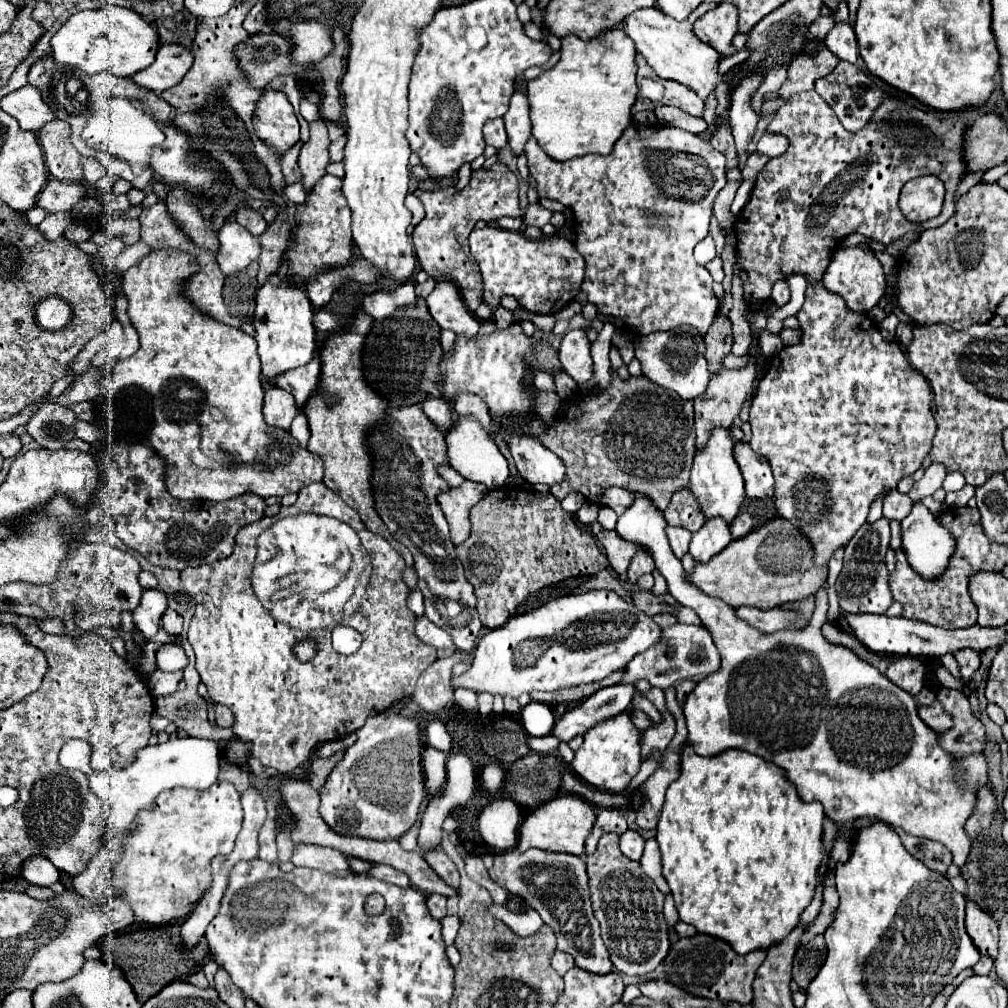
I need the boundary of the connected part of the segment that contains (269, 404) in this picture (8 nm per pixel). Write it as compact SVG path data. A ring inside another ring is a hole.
M266 387L264 391L264 419L266 423L280 427L280 429L290 429L292 419L298 415L298 407L294 397L280 389L280 387Z

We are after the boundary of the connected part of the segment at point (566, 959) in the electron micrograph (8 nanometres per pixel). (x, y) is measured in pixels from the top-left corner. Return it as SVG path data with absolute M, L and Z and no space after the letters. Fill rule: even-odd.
M556 951L554 957L552 957L552 967L554 967L554 971L556 971L558 975L564 977L564 973L566 973L570 967L574 967L574 957L568 955L568 953Z

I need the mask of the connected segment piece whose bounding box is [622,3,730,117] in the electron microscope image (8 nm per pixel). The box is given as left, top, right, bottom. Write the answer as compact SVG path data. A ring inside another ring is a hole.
M702 3L686 21L670 19L670 17L662 15L662 11L658 11L656 7L638 9L632 15L628 15L626 19L622 19L622 29L636 43L636 51L644 55L644 59L656 71L658 77L686 83L688 87L692 87L704 99L710 91L716 91L716 95L718 95L718 115L724 117L726 109L728 109L728 103L730 103L728 101L730 85L724 83L718 75L720 55L708 43L700 41L694 33L694 19L700 19L712 7L716 7L716 3Z

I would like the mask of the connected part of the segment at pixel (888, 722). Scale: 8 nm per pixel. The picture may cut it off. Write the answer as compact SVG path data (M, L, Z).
M638 495L634 507L628 507L616 523L616 531L622 539L644 545L650 551L656 561L656 569L666 577L672 597L680 605L692 607L698 613L722 655L722 667L698 681L684 703L688 743L694 745L694 751L710 757L726 749L744 749L764 757L766 761L786 769L788 779L798 787L802 799L820 801L826 815L838 825L858 817L878 817L904 829L908 835L944 843L954 855L954 865L962 867L970 851L964 823L974 807L974 791L976 787L990 783L986 759L982 755L970 755L970 759L962 759L960 763L966 773L956 773L954 767L958 761L950 759L950 755L938 747L938 735L918 717L914 697L896 687L882 671L860 659L852 649L826 641L820 627L828 613L828 581L814 595L818 599L818 607L806 627L784 629L768 635L738 619L734 609L726 607L720 599L702 595L702 591L686 583L682 563L670 551L664 527L664 515L642 495Z

